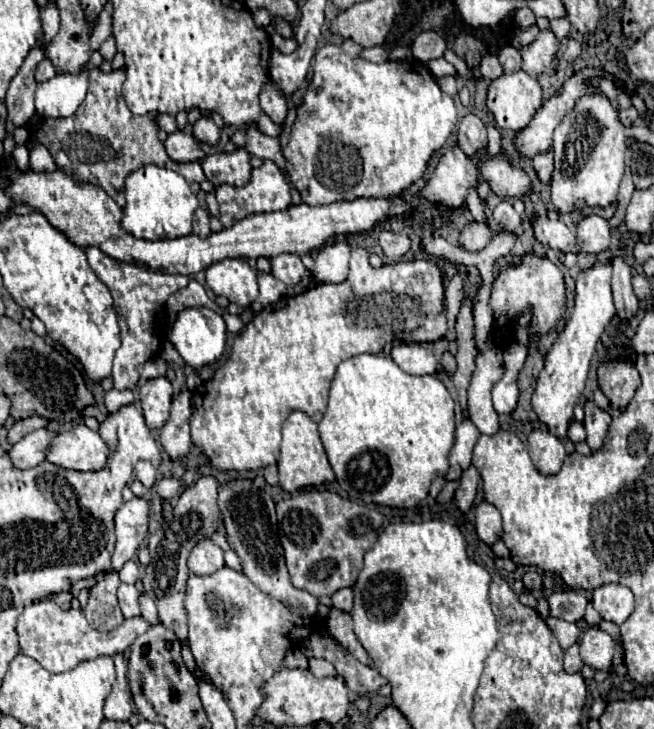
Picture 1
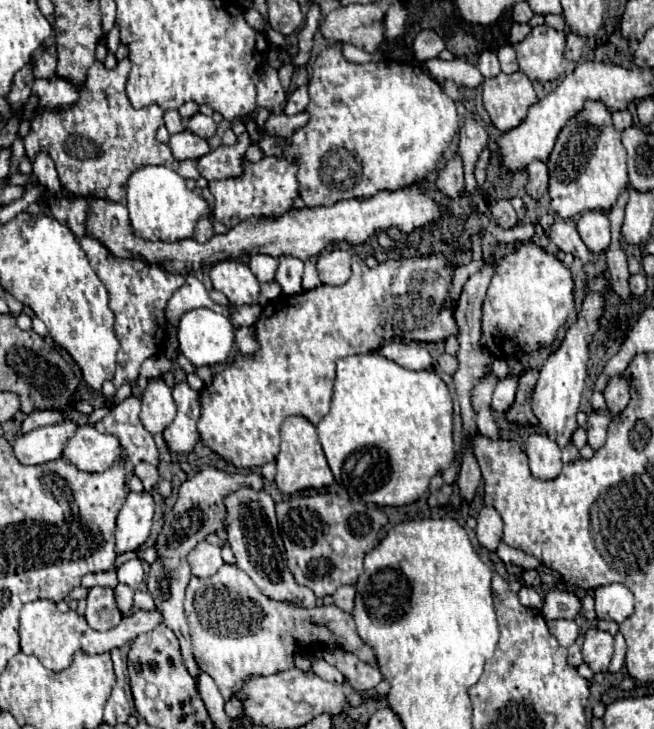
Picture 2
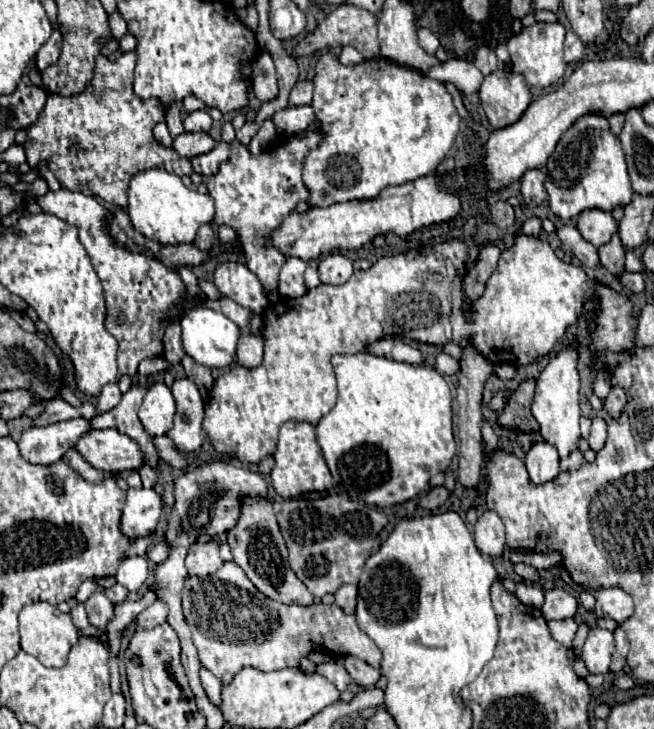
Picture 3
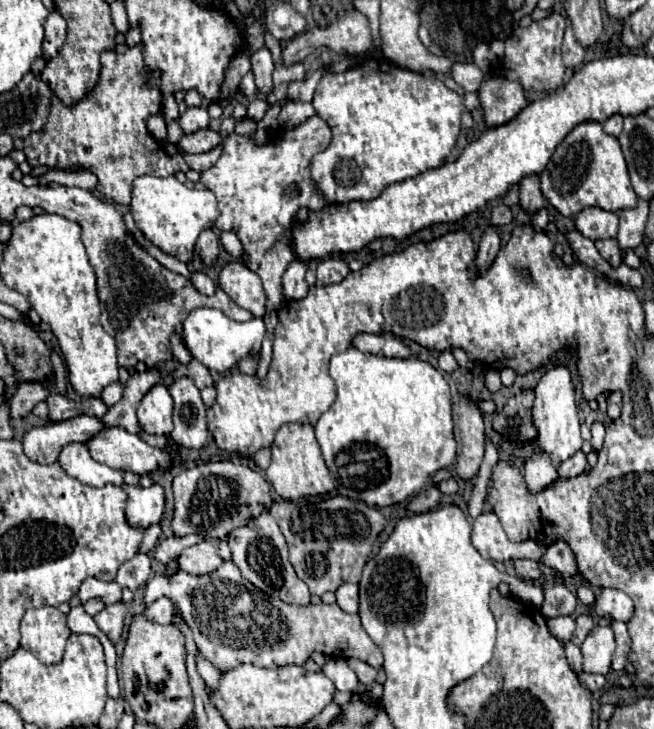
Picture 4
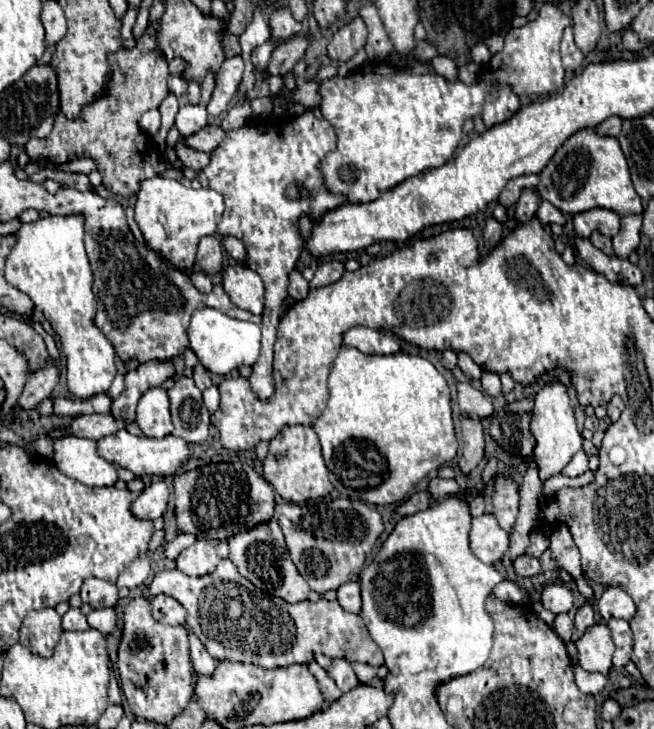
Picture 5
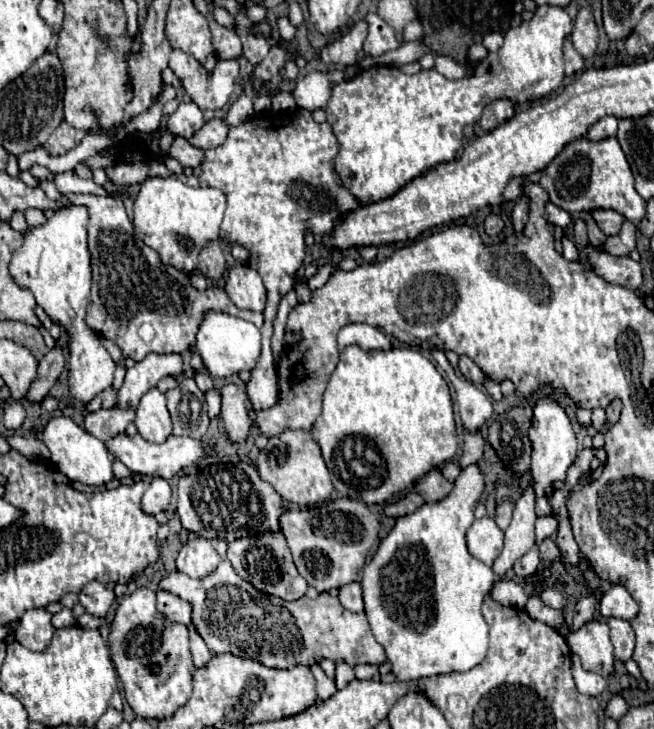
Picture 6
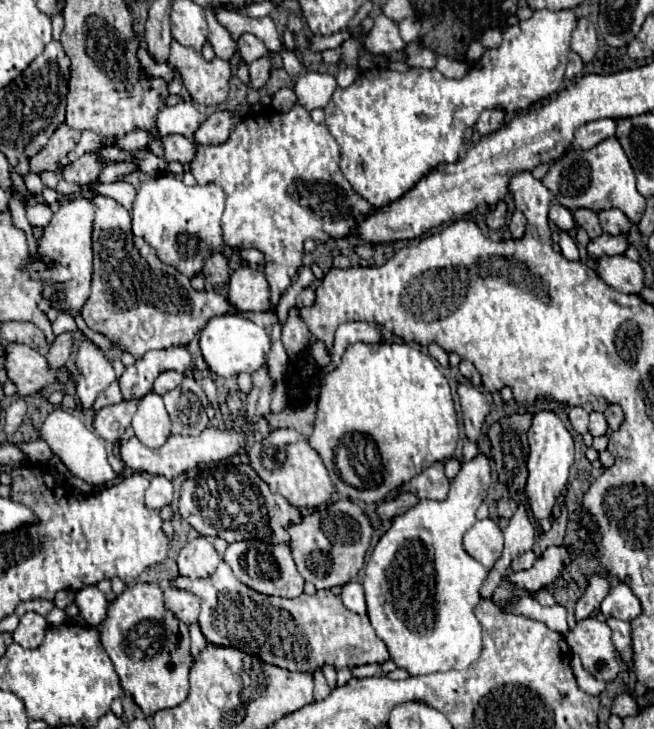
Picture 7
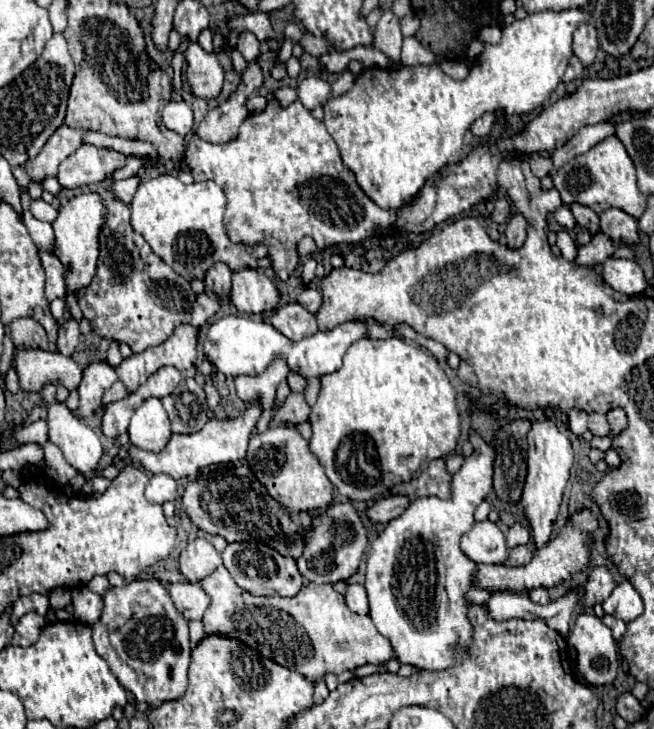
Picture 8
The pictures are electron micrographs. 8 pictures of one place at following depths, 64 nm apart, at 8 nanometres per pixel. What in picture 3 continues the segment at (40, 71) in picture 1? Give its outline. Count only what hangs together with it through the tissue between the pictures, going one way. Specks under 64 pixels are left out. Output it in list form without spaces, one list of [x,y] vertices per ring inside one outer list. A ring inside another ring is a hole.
[[[56,22],[56,24],[52,24],[52,36],[50,36],[50,40],[38,50],[38,56],[36,56],[38,70],[44,70],[46,66],[50,66],[50,64],[54,64],[58,60],[60,46],[62,46],[62,32],[60,32],[60,26]]]

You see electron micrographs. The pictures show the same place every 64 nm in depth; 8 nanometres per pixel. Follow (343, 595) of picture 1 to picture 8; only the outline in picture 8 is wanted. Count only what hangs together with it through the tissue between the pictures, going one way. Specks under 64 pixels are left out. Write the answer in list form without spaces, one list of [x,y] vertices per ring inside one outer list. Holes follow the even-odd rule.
[[[350,584],[348,590],[346,590],[346,594],[344,594],[344,598],[346,598],[346,604],[348,604],[348,608],[352,612],[356,612],[356,614],[368,614],[368,598],[366,598],[364,586]]]

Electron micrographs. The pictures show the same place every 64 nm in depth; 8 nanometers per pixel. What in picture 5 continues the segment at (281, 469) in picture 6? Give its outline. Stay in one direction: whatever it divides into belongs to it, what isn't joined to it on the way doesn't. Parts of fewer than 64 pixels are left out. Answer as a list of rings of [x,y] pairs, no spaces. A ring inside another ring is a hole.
[[[286,426],[270,440],[270,450],[262,462],[262,476],[274,486],[274,490],[288,502],[306,502],[322,499],[332,492],[328,468],[322,458],[320,442],[312,426]]]

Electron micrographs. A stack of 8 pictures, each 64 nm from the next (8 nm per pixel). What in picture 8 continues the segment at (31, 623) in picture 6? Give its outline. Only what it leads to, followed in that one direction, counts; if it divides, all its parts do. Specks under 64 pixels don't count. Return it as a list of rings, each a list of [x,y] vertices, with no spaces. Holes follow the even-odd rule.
[[[28,612],[24,614],[18,624],[16,624],[16,632],[12,636],[10,646],[32,646],[38,636],[40,636],[40,628],[46,624],[46,618],[40,616],[38,612]]]

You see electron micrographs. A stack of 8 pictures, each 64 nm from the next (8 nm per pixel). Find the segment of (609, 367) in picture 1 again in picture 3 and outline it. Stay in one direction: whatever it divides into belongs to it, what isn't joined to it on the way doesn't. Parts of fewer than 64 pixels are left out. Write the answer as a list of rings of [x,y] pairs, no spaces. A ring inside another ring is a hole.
[[[616,386],[616,388],[612,388],[610,394],[608,394],[606,404],[604,404],[604,410],[608,412],[608,416],[618,418],[620,412],[622,412],[622,406],[624,406],[624,404],[626,404],[626,394],[624,394],[622,388]]]

